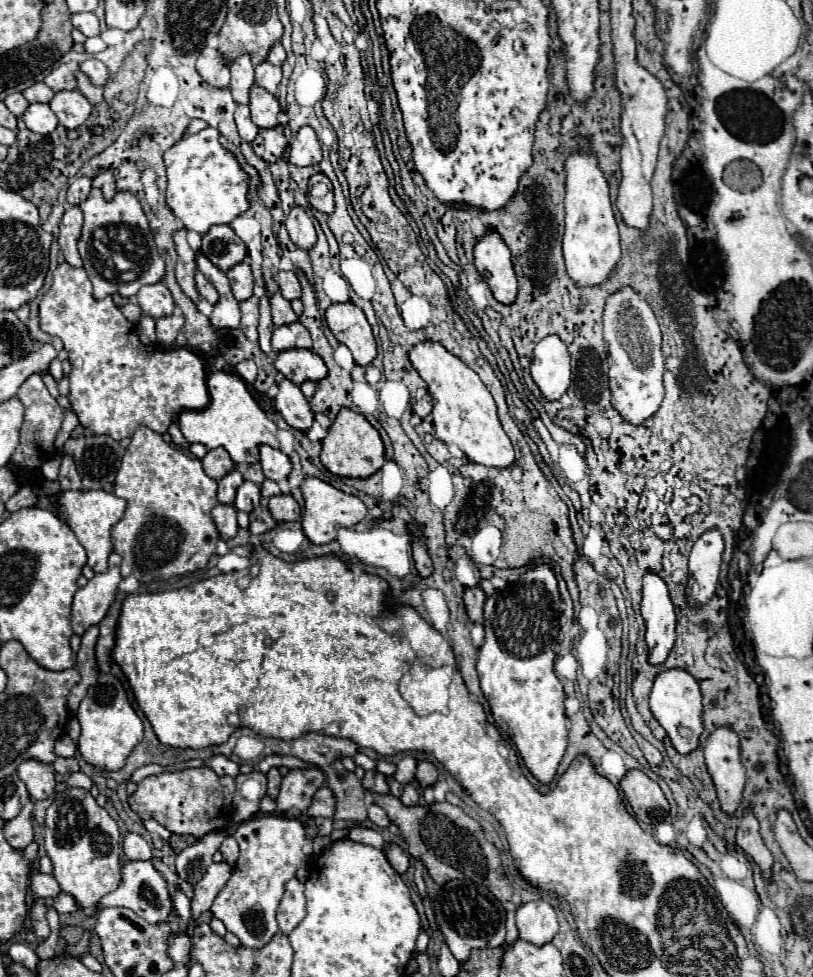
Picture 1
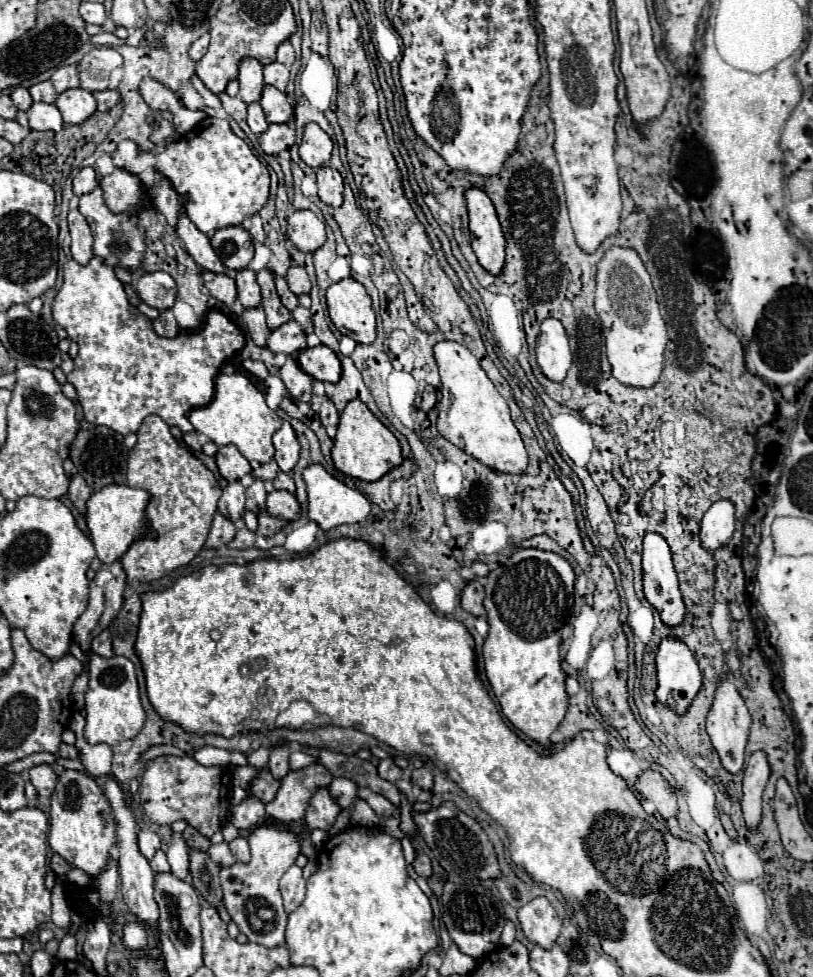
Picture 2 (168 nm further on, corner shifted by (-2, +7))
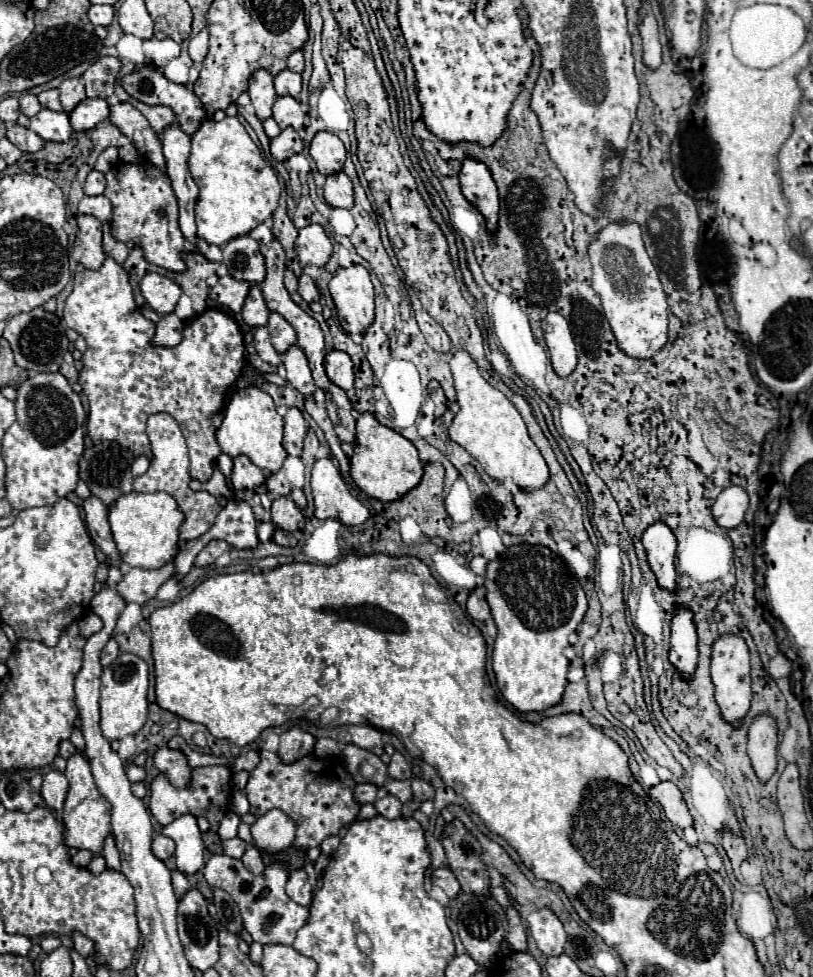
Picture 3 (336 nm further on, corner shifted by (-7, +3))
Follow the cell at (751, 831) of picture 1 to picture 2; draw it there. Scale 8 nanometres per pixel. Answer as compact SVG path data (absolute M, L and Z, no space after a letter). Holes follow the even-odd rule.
M754 752L744 768L742 780L742 814L746 828L750 832L758 832L762 818L762 792L766 788L770 776L770 766L764 752Z

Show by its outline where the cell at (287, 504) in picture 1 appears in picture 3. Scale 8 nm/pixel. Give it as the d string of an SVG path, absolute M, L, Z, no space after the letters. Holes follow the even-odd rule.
M281 496L281 498L273 500L271 520L277 528L281 528L285 532L303 530L303 526L305 526L305 518L303 518L301 510L295 506L295 502L289 496Z

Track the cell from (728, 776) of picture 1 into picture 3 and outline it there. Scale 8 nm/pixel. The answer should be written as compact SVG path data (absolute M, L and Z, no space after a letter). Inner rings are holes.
M723 634L713 642L711 650L711 680L715 684L715 700L721 714L733 726L739 726L751 704L751 678L749 678L749 648L737 634Z

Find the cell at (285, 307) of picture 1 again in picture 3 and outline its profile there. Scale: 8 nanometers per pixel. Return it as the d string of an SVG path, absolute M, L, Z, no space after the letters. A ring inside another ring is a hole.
M287 270L287 272L285 272L285 288L289 290L291 298L293 298L297 304L301 304L301 296L299 296L299 292L297 292L297 276L293 274L293 270Z

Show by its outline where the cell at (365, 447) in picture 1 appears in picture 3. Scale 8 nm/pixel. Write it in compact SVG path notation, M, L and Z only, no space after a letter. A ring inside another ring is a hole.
M361 414L357 420L357 446L351 456L351 476L355 484L381 502L395 502L413 490L423 478L423 464L417 448L399 432L381 426L373 414Z

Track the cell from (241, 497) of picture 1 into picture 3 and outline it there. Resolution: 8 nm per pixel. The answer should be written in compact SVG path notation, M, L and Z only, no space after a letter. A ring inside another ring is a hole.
M267 493L257 494L249 500L249 504L253 506L253 514L259 522L271 522L271 512L270 508L272 505L272 500Z

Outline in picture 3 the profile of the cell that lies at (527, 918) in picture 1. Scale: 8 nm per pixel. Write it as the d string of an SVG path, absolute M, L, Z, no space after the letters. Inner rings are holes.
M541 908L533 914L529 914L527 926L543 954L547 954L547 956L563 954L567 934L565 934L565 928L559 922L559 918L549 908Z

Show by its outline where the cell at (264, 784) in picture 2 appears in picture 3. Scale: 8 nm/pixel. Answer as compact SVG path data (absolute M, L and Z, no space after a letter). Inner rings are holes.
M261 750L259 758L259 766L249 772L249 782L243 790L251 804L251 814L263 816L273 808L283 810L297 826L297 850L305 852L319 846L327 836L335 836L343 826L349 826L357 818L361 810L361 804L355 802L353 796L357 784L343 766L341 758L317 758L313 754L305 754L297 762L285 764L269 750Z

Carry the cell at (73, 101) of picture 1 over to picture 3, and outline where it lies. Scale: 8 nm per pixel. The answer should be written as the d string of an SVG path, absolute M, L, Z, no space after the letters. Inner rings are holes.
M87 98L69 114L69 120L75 130L87 132L99 122L109 120L109 104L103 98Z

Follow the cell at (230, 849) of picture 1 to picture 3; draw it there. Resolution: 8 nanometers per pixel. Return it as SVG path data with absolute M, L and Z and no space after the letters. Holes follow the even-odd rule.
M249 846L243 854L243 864L249 872L253 872L255 876L261 876L265 872L265 864L263 864L263 858L261 858L261 852L255 848L255 846Z

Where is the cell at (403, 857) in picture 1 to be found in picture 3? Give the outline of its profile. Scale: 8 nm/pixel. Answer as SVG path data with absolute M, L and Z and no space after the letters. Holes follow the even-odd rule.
M439 868L433 872L433 882L437 886L443 888L443 892L449 896L449 898L457 898L459 894L459 882L455 878L455 874L449 870L449 868Z

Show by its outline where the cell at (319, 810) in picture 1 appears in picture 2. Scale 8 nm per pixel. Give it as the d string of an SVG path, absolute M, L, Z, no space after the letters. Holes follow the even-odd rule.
M334 778L328 790L340 808L350 808L356 802L356 784L348 778Z

